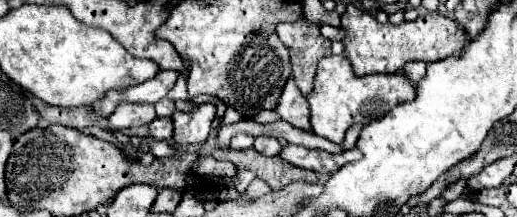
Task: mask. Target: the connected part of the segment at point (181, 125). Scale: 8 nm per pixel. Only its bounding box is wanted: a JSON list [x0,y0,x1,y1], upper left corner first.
[172,103,216,145]

